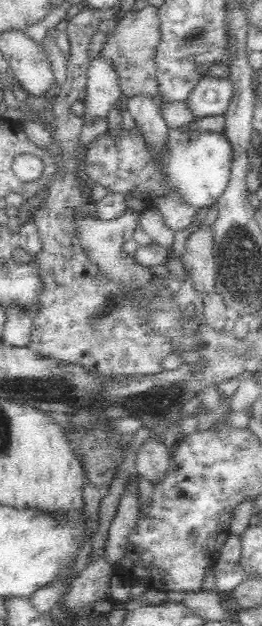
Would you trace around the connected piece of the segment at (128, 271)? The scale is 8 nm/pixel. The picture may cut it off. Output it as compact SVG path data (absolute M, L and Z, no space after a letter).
M128 209L123 216L115 218L115 220L101 220L96 215L89 215L89 211L85 210L83 218L77 224L77 231L80 232L79 237L82 240L82 246L88 252L87 255L113 279L119 279L121 283L125 283L127 287L133 287L135 291L139 287L144 287L152 276L151 267L141 266L137 264L133 257L129 256L123 250L123 244L132 238L133 232L138 225L139 215L135 214L132 209Z

